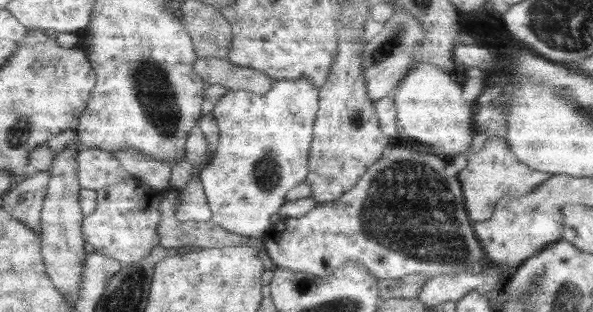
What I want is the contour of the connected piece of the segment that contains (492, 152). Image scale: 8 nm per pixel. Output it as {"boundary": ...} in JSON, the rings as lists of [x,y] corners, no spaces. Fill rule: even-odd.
{"boundary":[[[489,137],[482,150],[467,158],[467,167],[457,175],[464,194],[465,208],[473,223],[485,222],[491,218],[498,200],[505,195],[518,197],[530,193],[536,186],[551,178],[550,173],[539,173],[519,162],[511,152],[507,139]]]}

